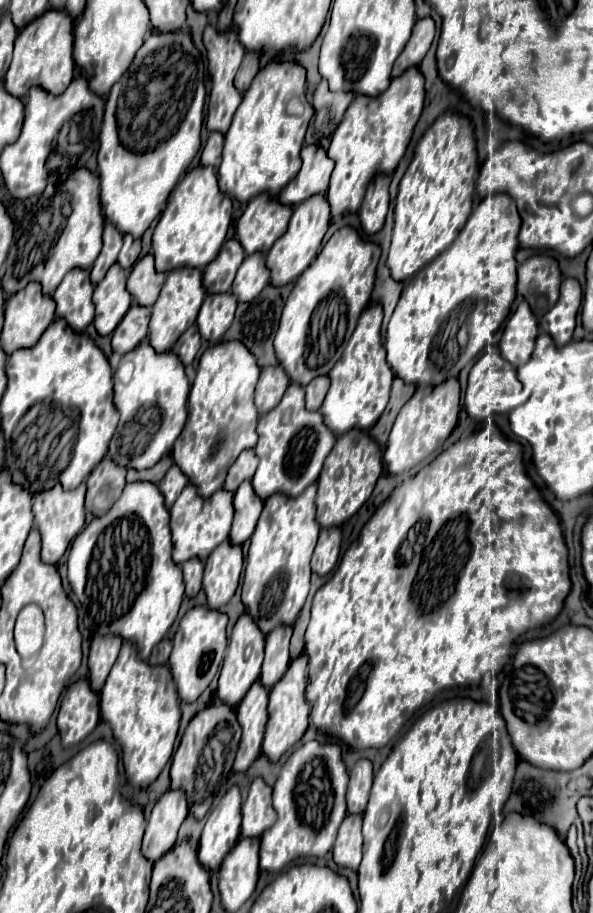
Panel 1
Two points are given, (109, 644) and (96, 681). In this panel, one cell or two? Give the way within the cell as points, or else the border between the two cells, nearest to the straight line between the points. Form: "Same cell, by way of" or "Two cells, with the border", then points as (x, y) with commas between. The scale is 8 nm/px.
Same cell, by way of (95, 671)

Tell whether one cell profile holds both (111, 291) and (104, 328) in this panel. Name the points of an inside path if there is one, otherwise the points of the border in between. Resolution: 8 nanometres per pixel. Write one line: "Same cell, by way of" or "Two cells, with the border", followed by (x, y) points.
Same cell, by way of (107, 310)

